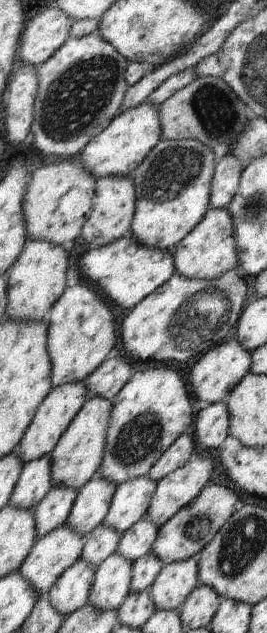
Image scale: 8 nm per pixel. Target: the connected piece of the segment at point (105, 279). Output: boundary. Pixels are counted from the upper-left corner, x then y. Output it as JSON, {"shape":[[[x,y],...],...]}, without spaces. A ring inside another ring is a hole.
{"shape":[[[132,235],[83,253],[78,271],[89,281],[97,283],[107,299],[115,301],[123,309],[136,307],[176,274],[172,250],[145,247]]]}

